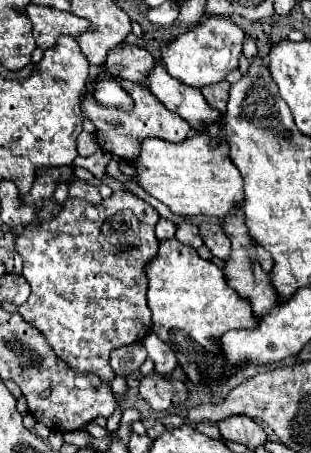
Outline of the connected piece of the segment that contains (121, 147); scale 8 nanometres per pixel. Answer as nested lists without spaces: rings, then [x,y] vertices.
[[[121,80],[123,88],[131,94],[133,102],[135,102],[135,108],[131,112],[121,112],[117,108],[103,108],[95,102],[93,96],[87,96],[83,98],[81,102],[81,110],[87,118],[91,118],[91,122],[95,124],[97,128],[97,142],[103,150],[111,152],[111,154],[117,154],[119,158],[123,160],[131,160],[135,162],[139,158],[139,150],[141,150],[141,144],[147,136],[157,136],[161,140],[167,140],[167,142],[173,142],[173,144],[179,144],[183,142],[185,138],[189,138],[191,134],[191,126],[179,118],[175,112],[167,110],[153,94],[151,90],[147,90],[147,86],[141,86],[141,84],[133,84],[133,82],[125,82]]]

